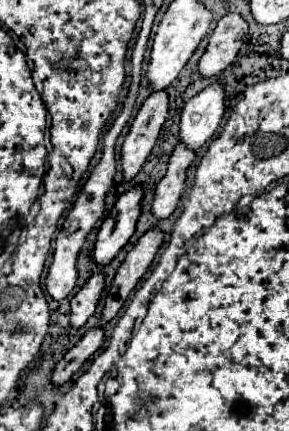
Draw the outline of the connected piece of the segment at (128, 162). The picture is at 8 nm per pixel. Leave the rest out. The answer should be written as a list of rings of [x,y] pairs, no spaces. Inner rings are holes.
[[[166,91],[152,93],[134,117],[130,131],[122,143],[122,175],[124,181],[132,181],[146,157],[150,155],[160,127],[168,117],[168,95]]]

